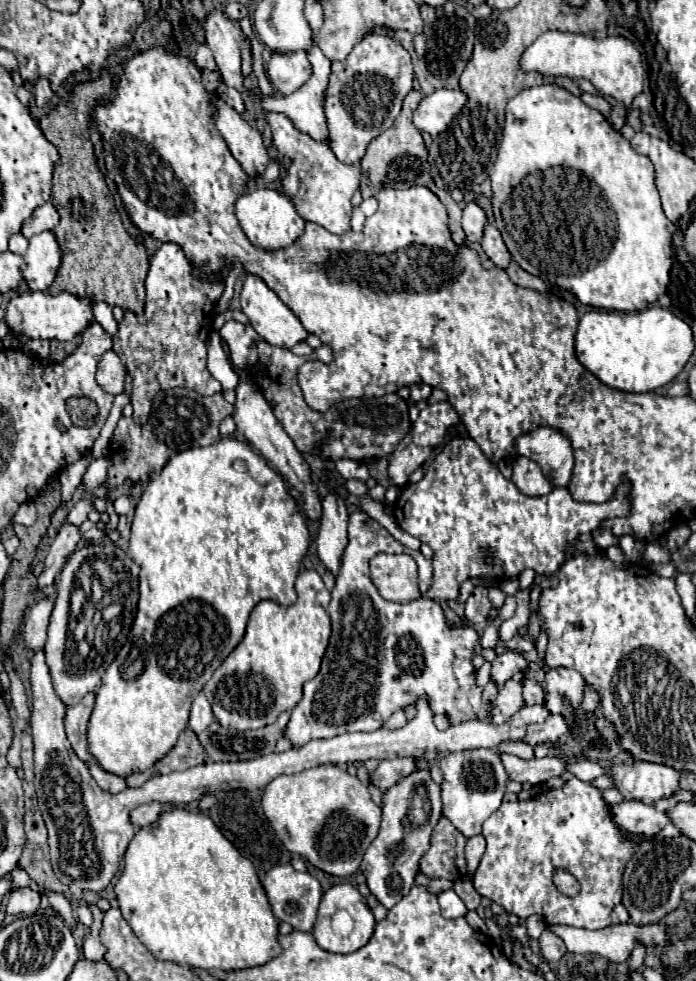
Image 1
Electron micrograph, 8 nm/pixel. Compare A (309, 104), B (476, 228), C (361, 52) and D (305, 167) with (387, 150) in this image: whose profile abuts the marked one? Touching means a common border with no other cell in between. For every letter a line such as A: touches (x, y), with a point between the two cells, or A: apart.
A: apart
B: touches (461, 224)
C: touches (386, 128)
D: touches (362, 175)

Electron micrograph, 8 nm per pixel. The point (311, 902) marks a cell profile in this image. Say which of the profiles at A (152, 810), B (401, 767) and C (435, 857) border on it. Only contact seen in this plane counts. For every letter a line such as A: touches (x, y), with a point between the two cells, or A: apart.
A: apart
B: apart
C: apart

